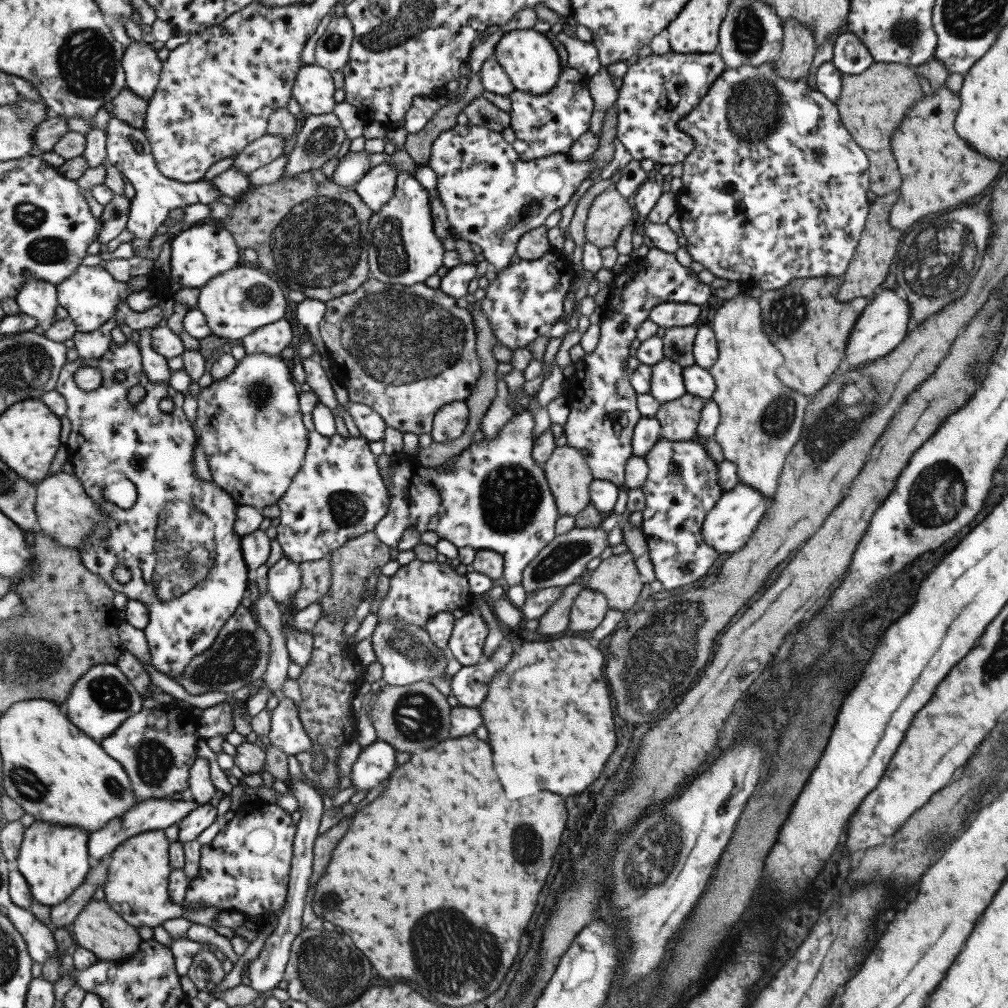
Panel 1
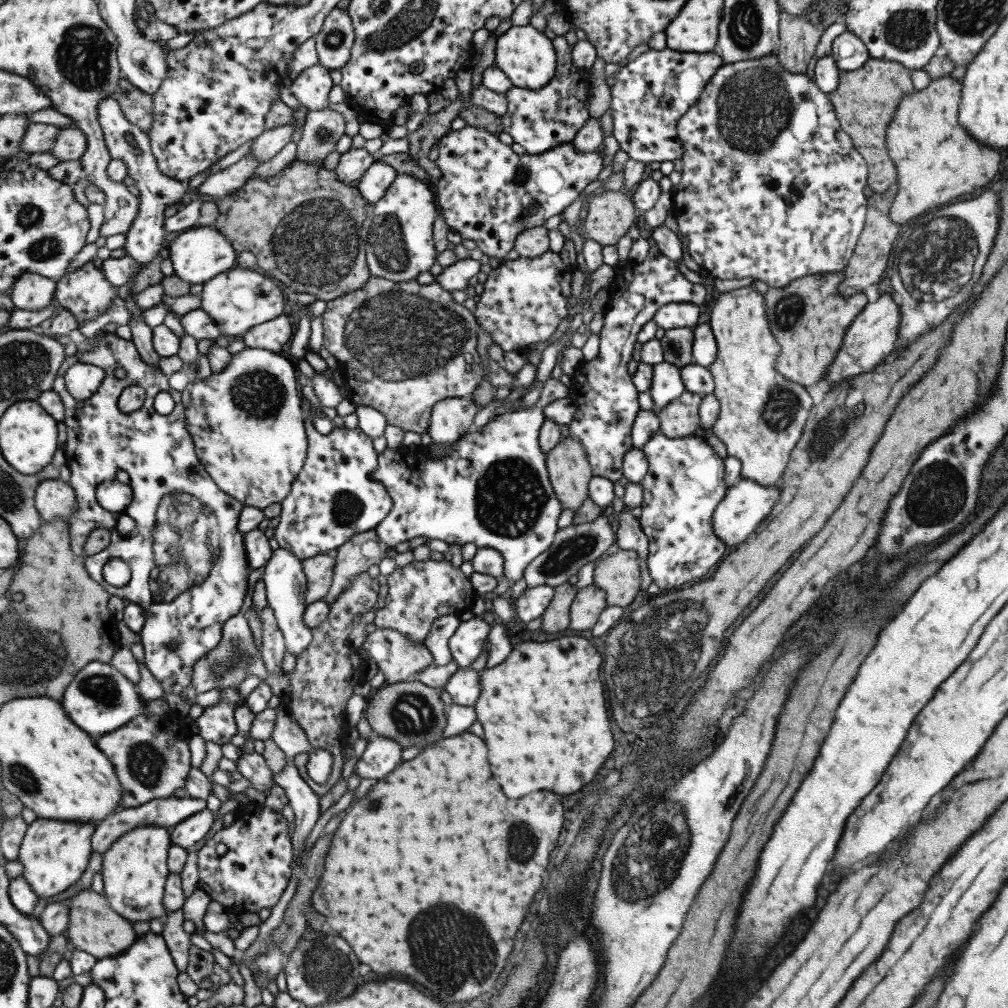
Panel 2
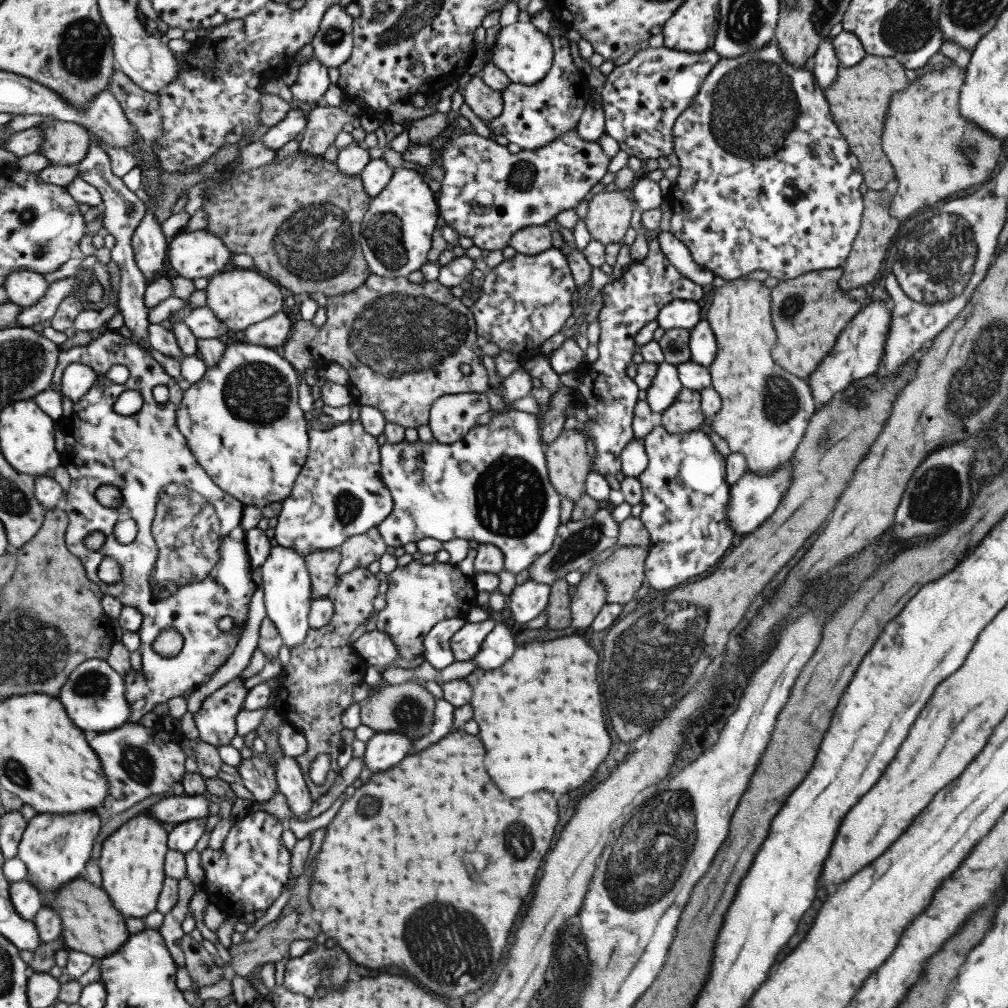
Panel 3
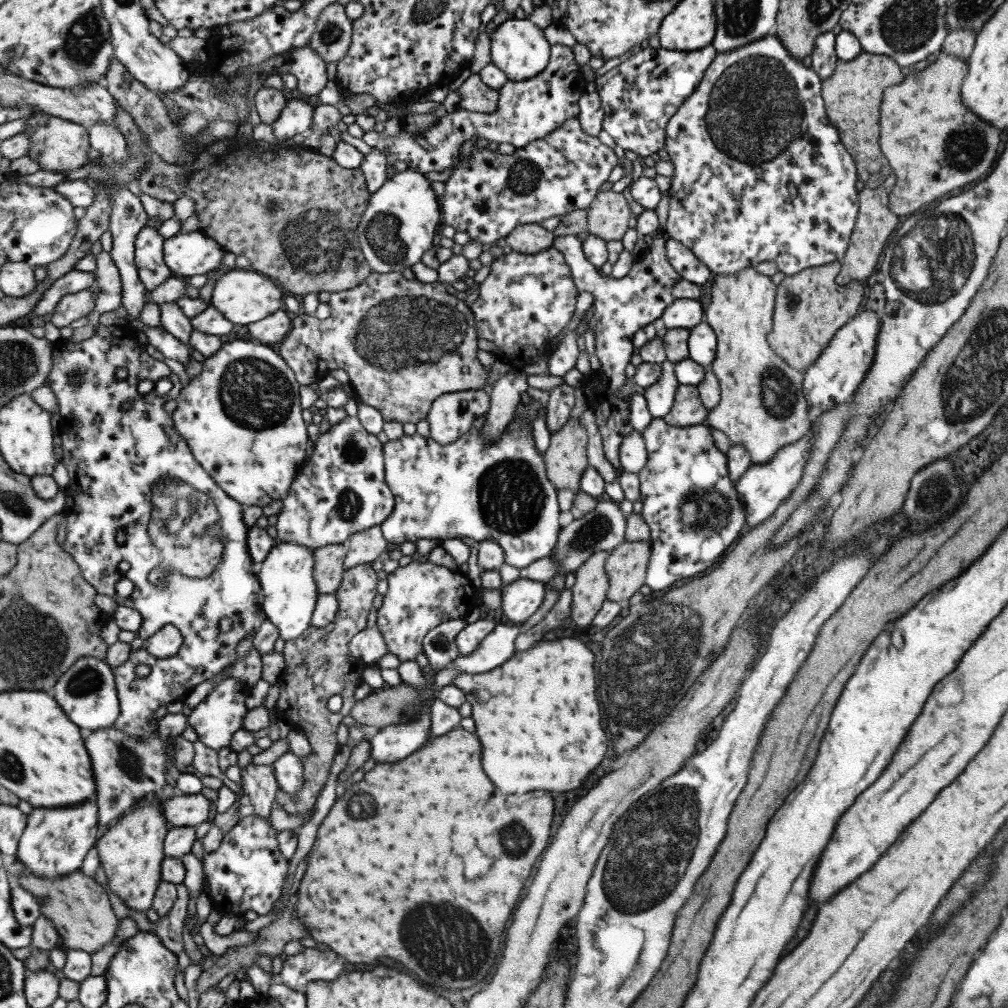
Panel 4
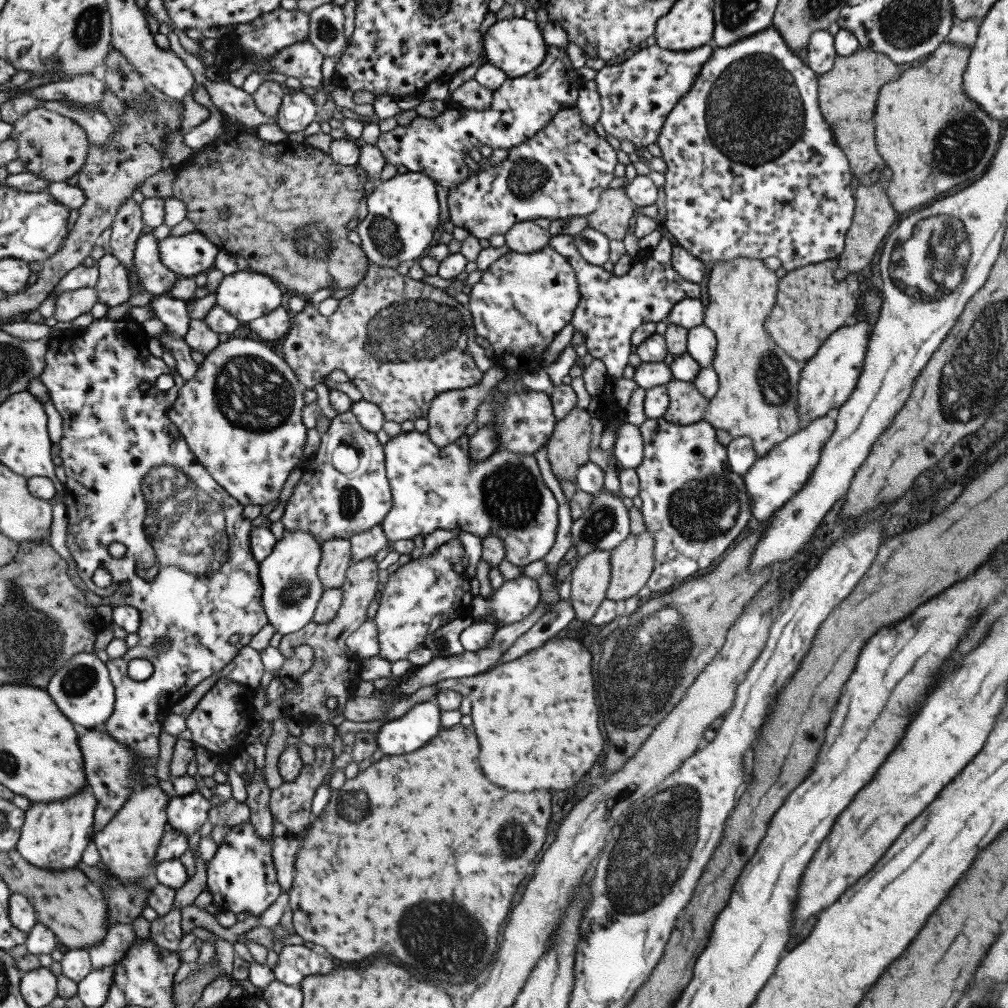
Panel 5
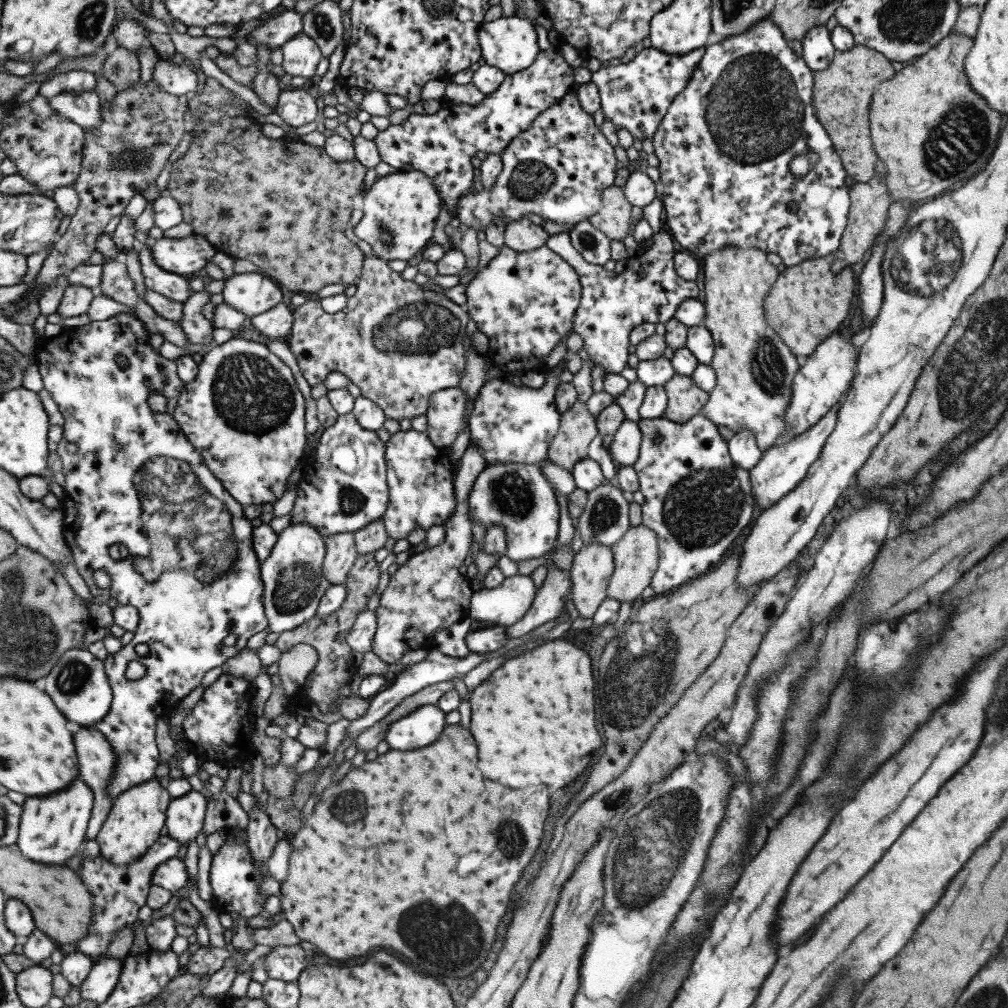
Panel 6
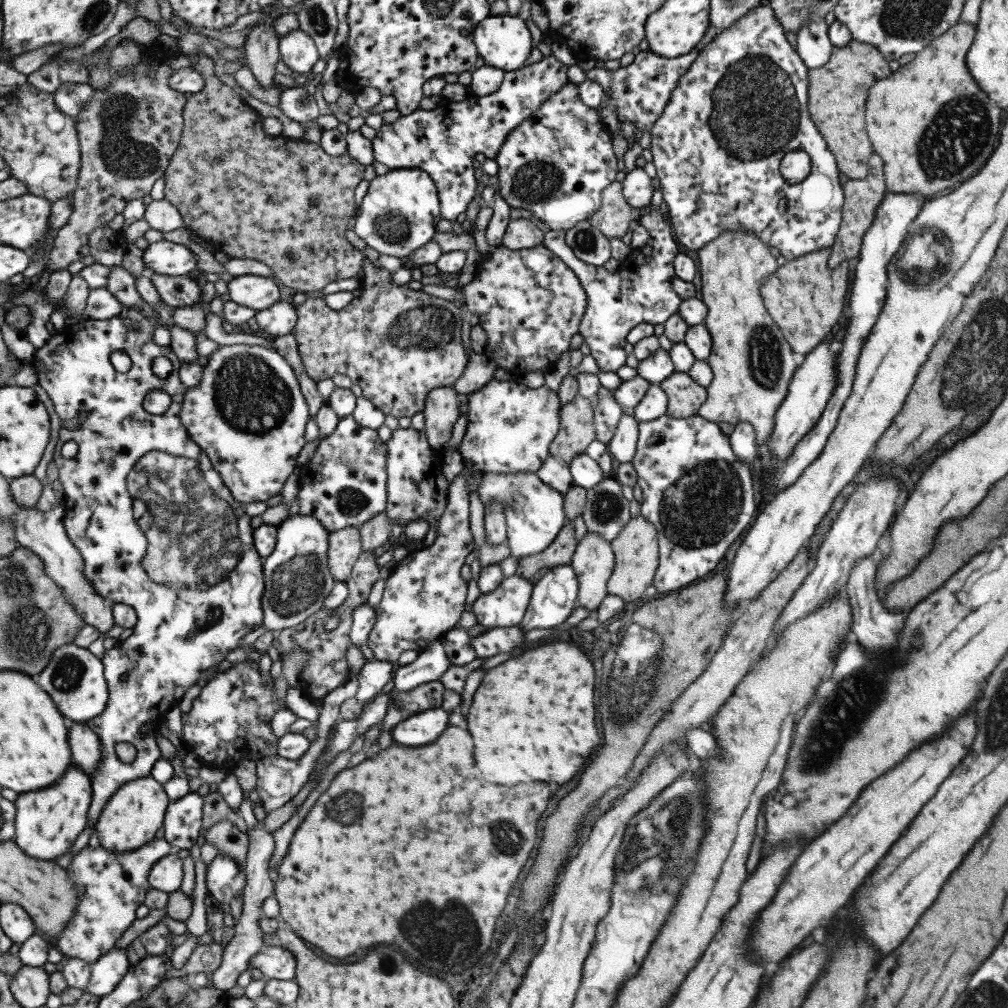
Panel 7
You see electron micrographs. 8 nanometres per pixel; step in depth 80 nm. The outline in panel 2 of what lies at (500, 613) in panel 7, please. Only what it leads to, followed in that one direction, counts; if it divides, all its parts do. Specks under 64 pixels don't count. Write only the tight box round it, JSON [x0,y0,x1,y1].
[514,585,553,623]

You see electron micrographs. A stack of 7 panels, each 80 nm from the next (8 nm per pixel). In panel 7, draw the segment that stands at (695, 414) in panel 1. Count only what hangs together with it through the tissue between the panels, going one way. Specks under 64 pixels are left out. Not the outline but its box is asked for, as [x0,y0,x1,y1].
[659,371,706,418]

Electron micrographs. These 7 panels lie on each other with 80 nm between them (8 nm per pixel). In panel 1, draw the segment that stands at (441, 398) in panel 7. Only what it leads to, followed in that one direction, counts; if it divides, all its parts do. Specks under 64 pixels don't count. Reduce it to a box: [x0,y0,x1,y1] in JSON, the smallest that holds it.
[431,401,471,442]

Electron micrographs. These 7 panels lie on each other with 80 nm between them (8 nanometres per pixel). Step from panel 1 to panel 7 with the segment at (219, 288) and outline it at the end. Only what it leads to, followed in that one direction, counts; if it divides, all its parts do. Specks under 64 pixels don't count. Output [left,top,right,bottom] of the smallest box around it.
[228,274,281,312]

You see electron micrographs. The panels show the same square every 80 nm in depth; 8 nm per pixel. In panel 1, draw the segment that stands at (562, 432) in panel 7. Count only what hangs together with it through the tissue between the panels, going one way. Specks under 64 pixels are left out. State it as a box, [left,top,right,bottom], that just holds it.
[542,444,594,517]

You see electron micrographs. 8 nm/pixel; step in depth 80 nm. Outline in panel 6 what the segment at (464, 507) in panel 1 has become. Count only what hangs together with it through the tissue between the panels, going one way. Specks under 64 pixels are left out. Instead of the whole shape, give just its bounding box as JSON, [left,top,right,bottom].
[383,428,560,562]

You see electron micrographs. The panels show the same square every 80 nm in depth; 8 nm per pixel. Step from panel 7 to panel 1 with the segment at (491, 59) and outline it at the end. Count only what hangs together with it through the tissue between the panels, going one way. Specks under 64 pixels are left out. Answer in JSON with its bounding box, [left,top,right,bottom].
[491,28,561,95]

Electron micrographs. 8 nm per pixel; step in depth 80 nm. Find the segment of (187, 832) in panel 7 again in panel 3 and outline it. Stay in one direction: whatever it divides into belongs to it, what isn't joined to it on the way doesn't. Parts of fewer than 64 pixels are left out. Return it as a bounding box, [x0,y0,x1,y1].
[140,795,209,825]

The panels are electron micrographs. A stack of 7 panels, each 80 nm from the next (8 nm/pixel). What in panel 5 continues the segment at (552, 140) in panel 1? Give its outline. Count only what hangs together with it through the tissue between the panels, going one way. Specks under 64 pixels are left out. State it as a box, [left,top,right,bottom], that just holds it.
[377,46,584,192]

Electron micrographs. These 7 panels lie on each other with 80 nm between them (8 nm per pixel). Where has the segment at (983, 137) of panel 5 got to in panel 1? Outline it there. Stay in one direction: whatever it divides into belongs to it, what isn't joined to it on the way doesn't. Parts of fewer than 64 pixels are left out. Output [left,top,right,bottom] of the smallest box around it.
[888,86,1000,232]

